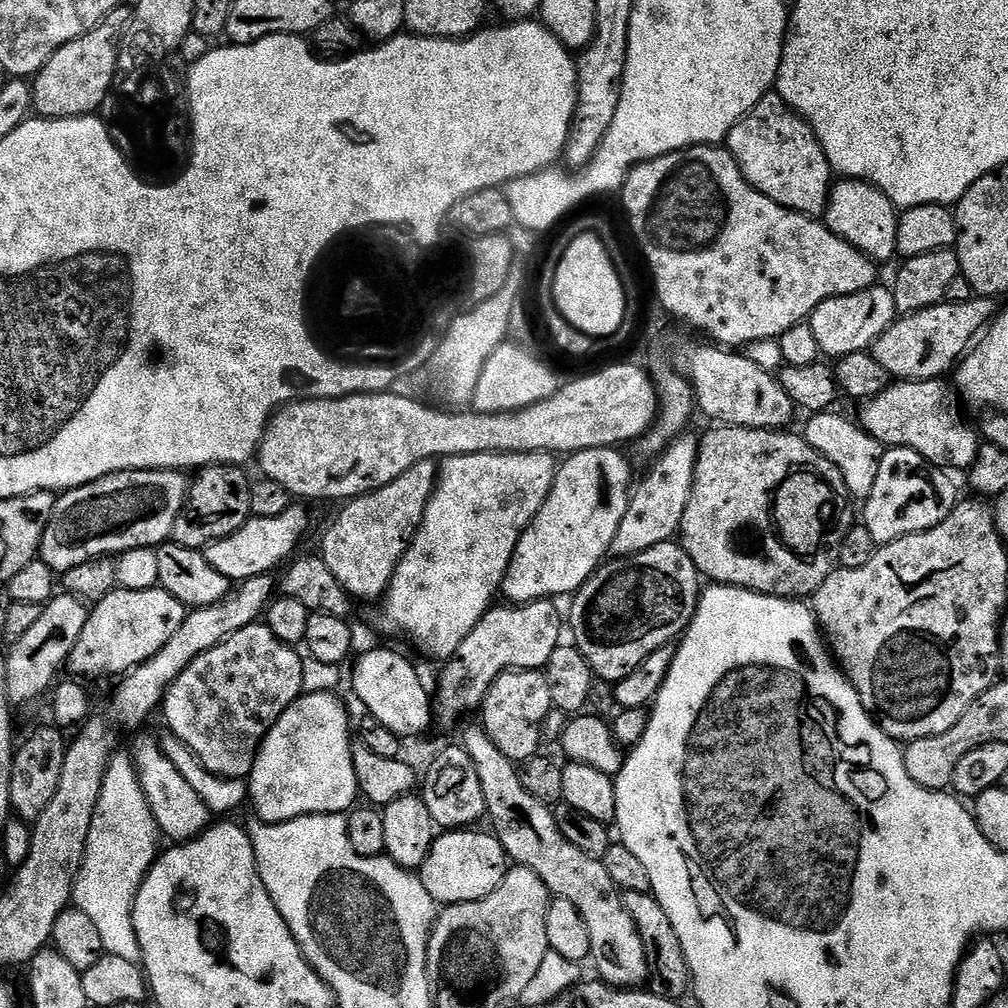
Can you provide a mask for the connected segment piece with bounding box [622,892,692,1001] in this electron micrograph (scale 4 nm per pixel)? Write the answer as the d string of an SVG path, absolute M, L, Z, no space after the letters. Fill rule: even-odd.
M624 892L622 899L624 909L634 918L634 926L642 938L642 946L646 950L646 962L648 963L648 979L646 981L647 991L658 994L658 998L670 998L671 1000L683 1001L684 995L689 995L692 982L692 973L688 970L686 954L682 950L682 942L678 942L678 934L662 906L656 901L651 892Z

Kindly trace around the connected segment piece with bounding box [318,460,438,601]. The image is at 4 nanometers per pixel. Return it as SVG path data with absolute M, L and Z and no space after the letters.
M419 460L406 474L394 478L394 482L341 507L344 509L337 514L336 521L325 530L318 552L349 596L357 601L379 601L387 592L396 567L420 529L426 506L432 501L437 475L438 468L433 461Z

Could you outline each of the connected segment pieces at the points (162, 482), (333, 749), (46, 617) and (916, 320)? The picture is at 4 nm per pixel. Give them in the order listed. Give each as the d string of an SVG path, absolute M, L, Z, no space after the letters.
M142 468L135 472L115 472L89 484L67 489L54 506L40 543L39 559L44 560L53 572L63 574L74 566L82 566L82 562L97 560L100 556L112 558L135 548L159 548L171 541L176 520L186 507L190 480L184 476L187 475L180 470Z
M335 691L326 693L303 693L284 711L282 718L274 722L274 726L266 734L266 738L260 744L260 753L256 755L256 761L252 767L252 773L247 776L246 783L250 797L250 808L256 811L256 820L265 824L284 824L294 818L303 816L331 816L333 814L344 814L357 803L360 787L354 774L354 762L352 761L352 746L354 743L354 732L348 729L348 712L344 709L344 704L338 698Z
M57 594L44 605L37 624L29 632L22 634L22 638L15 640L9 647L12 649L6 653L8 661L6 690L11 704L14 706L32 704L39 696L49 695L54 681L61 675L60 667L63 669L67 665L68 655L74 650L78 634L82 634L89 615L89 609L84 601L77 596Z
M973 298L961 304L935 304L933 308L927 308L921 312L910 312L901 315L891 324L870 351L874 358L888 371L889 377L897 381L905 380L939 380L947 377L964 359L966 353L973 347L974 341L985 331L986 325L993 319L993 301L988 298Z

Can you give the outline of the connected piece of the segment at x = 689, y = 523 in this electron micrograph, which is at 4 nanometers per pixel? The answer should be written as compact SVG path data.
M713 428L716 428L713 432L700 436L692 493L686 514L682 514L679 543L705 581L749 588L764 596L811 597L834 571L833 561L837 559L840 541L824 539L820 556L812 560L814 564L800 560L800 550L792 548L784 538L778 520L778 500L774 500L768 490L784 476L788 466L804 460L818 460L822 472L838 486L838 482L842 482L838 466L818 454L818 450L804 441L803 435L791 436L788 430Z

